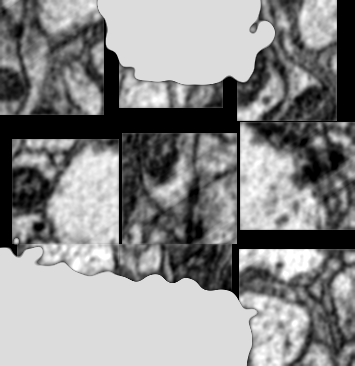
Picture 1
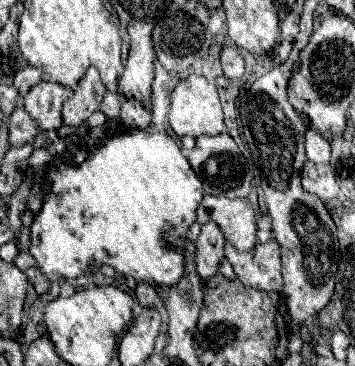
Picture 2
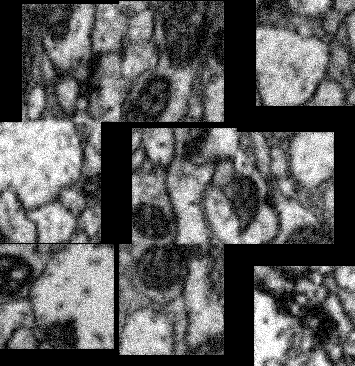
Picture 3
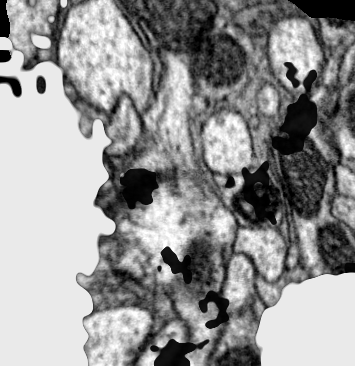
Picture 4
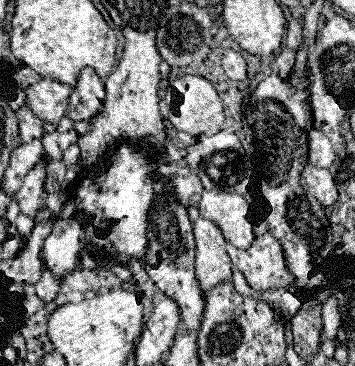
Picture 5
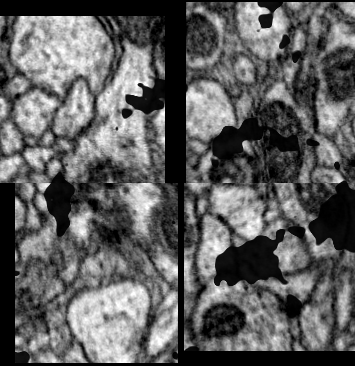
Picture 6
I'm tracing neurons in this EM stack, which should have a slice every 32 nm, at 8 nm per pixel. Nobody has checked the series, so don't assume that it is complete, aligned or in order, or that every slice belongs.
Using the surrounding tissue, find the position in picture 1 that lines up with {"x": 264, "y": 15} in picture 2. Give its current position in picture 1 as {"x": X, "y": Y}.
{"x": 308, "y": 13}

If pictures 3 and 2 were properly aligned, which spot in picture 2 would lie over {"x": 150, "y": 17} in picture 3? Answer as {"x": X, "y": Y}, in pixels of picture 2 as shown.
{"x": 309, "y": 139}

